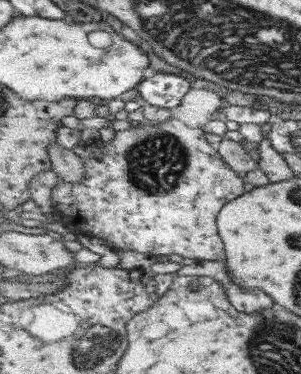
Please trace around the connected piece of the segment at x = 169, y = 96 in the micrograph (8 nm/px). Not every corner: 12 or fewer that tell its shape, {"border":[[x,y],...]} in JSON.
{"border":[[157,71],[138,95],[150,106],[175,109],[191,83]]}

